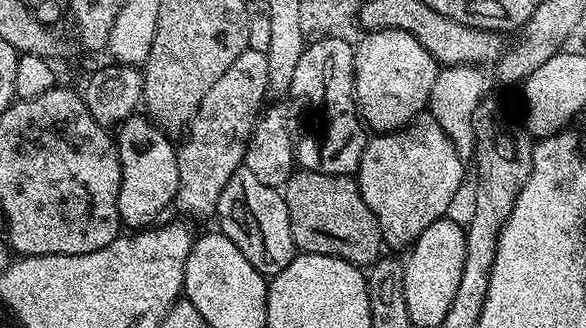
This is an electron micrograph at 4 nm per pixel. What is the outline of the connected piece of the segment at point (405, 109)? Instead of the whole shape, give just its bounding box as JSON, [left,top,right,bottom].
[356,30,438,133]

